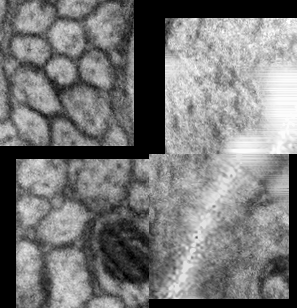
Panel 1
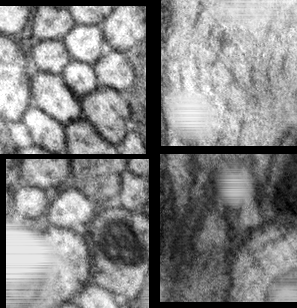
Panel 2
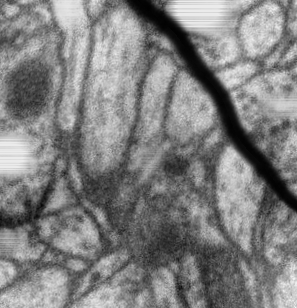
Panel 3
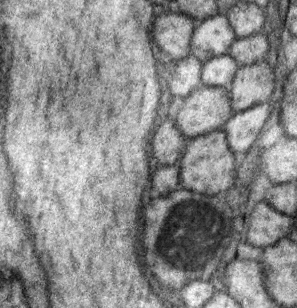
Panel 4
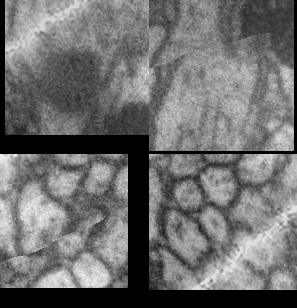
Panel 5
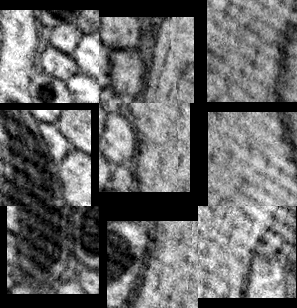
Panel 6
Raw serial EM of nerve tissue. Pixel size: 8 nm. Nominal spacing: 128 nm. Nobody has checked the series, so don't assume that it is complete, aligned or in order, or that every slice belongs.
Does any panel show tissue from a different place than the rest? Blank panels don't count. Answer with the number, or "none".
3

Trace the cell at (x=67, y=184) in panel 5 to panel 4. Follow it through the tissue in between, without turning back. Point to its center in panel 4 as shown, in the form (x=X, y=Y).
(x=264, y=226)

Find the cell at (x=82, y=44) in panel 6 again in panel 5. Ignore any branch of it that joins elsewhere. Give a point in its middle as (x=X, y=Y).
(x=220, y=184)

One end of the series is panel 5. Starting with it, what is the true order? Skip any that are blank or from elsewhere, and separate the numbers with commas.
5, 2, 1, 4, 6

